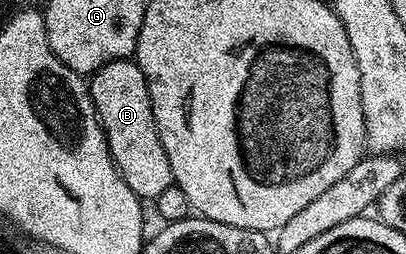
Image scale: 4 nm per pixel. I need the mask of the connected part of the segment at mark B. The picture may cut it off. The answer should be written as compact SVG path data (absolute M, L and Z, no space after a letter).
M136 59L116 60L92 73L88 86L97 107L97 119L101 121L101 129L109 143L109 152L121 176L142 201L156 201L167 186L174 184L173 171L153 117L149 82L143 70Z

